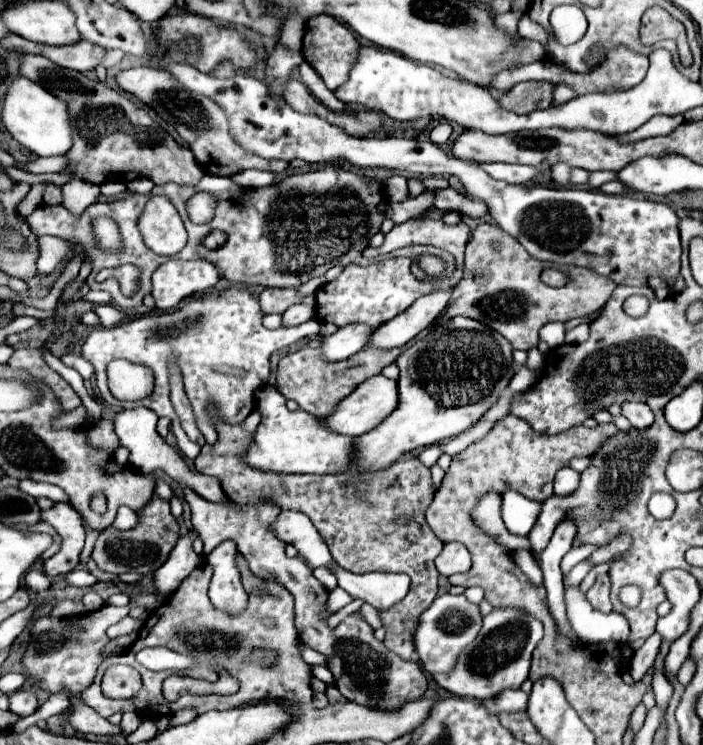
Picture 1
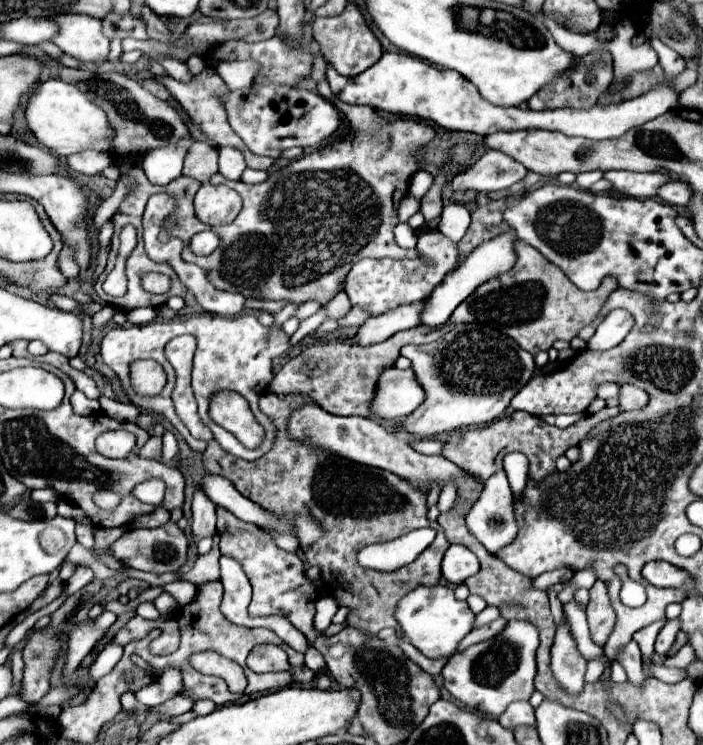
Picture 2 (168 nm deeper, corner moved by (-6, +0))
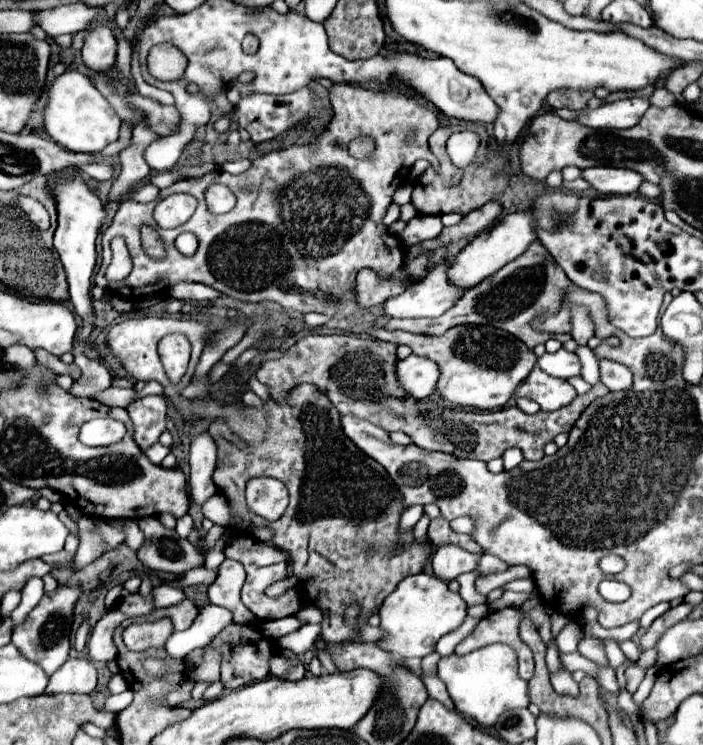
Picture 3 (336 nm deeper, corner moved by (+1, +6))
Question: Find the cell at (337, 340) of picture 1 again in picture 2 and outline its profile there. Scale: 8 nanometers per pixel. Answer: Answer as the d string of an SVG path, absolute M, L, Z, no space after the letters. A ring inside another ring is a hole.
M412 302L412 306L398 306L396 310L388 310L388 314L380 314L362 324L356 334L356 342L360 346L370 346L390 338L400 330L408 330L418 326L422 320L422 310L426 302Z

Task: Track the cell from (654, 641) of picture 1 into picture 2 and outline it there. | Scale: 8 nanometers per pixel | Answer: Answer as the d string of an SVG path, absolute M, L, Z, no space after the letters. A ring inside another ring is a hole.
M678 618L666 622L666 626L660 630L660 634L658 634L658 638L656 638L656 652L658 652L658 654L666 656L666 652L672 648L672 644L674 644L674 640L676 640L678 630L680 630L680 620L678 620Z

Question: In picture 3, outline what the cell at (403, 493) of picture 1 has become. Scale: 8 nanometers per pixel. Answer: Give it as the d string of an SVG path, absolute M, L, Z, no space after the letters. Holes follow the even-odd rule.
M297 384L279 400L261 400L247 388L241 400L247 406L267 408L271 430L265 444L249 448L241 444L225 424L213 422L207 432L217 444L214 484L227 498L235 500L229 504L237 518L265 526L265 520L247 508L243 486L259 476L285 482L289 488L289 510L271 524L277 532L273 544L289 554L295 568L293 572L299 576L311 604L325 612L321 638L329 642L349 640L357 636L357 624L363 626L403 578L423 572L433 544L429 540L415 542L409 532L401 534L399 520L405 510L401 492L389 474L385 480L385 468L379 462L365 456L355 444L349 444L349 438L341 432L339 412L313 384ZM395 542L405 546L401 554L391 556L389 550L381 550ZM367 546L375 546L379 554L367 554ZM353 604L359 604L361 614L357 624L349 624L347 628L343 614Z

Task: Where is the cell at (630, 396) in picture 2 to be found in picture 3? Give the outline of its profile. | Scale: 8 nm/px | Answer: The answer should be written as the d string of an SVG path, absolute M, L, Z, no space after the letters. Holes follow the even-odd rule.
M601 360L601 382L611 390L611 392L621 392L621 390L629 390L633 386L633 376L629 372L629 368L611 362L611 360Z

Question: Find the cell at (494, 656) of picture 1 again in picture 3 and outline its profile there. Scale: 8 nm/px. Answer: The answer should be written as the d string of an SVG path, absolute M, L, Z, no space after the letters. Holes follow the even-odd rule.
M489 644L465 656L441 658L437 674L445 682L455 708L483 726L493 726L505 708L525 708L529 704L527 680L517 674L517 652L507 644Z

